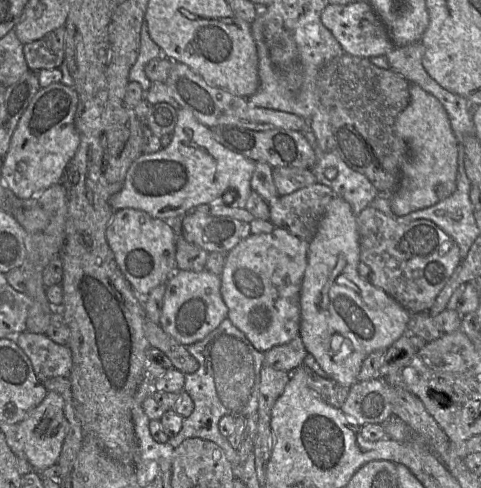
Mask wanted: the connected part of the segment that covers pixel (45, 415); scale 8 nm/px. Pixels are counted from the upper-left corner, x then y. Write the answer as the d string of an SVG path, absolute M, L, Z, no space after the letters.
M48 391L43 401L34 408L28 417L18 424L27 461L36 472L42 472L57 464L62 445L68 432L68 421L64 413L64 400L54 391Z

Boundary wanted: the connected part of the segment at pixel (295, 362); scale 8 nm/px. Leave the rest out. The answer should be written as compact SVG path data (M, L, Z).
M298 335L288 343L272 347L264 354L266 365L279 371L291 373L302 365L308 352L301 336Z

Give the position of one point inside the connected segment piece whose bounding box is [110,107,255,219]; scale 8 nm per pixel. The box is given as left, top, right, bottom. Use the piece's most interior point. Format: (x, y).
(194, 169)

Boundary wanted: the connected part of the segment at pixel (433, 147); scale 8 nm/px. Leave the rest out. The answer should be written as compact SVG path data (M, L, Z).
M409 83L409 90L410 102L395 122L396 134L409 148L399 186L389 194L391 209L398 216L433 206L452 195L456 190L458 171L459 142L443 105L415 83Z

